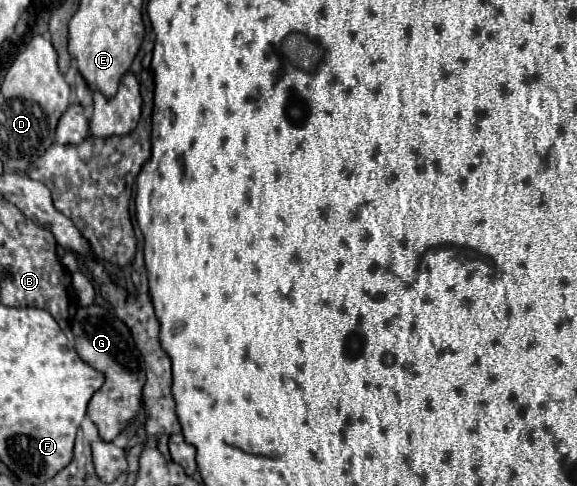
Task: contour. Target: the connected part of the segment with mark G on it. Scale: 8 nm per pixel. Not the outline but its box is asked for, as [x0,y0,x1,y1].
[72,304,146,442]

